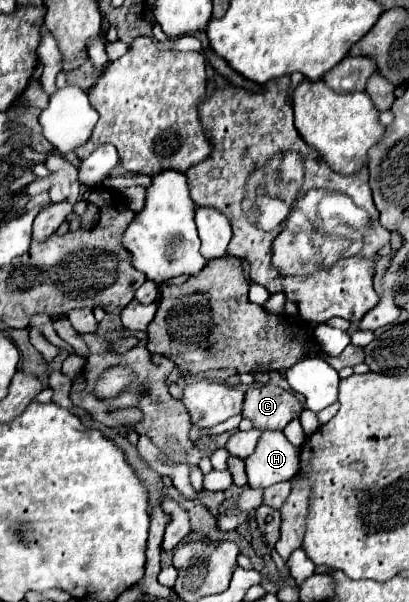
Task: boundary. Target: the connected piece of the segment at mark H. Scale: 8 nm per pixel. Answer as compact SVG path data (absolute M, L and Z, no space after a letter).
M265 430L255 452L245 460L251 488L267 488L291 480L299 472L301 446L293 446L283 430Z

